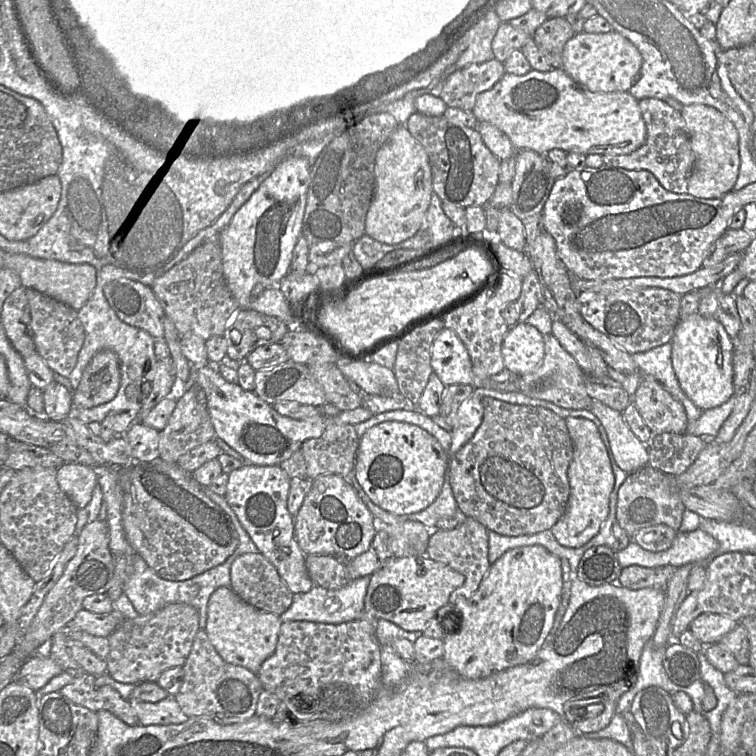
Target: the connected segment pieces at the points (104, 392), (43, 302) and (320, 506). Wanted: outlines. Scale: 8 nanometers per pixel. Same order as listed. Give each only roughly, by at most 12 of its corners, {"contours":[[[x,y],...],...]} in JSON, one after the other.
{"contours":[[[100,350],[73,391],[72,413],[110,402],[120,386],[117,355]],[[25,289],[36,351],[69,378],[85,339],[78,312]],[[347,479],[312,481],[294,517],[307,555],[348,563],[378,521]]]}

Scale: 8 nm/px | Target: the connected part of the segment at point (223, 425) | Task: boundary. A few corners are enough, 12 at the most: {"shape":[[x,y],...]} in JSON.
{"shape":[[215,365],[193,369],[216,434],[249,464],[279,466],[330,423],[372,418],[360,406],[295,420]]}

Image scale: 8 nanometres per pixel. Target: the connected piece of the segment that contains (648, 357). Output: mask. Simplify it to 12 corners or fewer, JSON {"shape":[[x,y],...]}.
{"shape":[[671,343],[632,354],[642,374],[654,377],[681,402],[688,422],[702,410],[681,389]]}

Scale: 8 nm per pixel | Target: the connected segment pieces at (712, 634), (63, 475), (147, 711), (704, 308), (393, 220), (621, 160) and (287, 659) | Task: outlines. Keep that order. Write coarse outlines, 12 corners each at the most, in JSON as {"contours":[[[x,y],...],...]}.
{"contours":[[[706,612],[690,630],[703,645],[717,643],[737,625],[726,615]],[[64,463],[57,482],[78,508],[98,485],[93,468]],[[168,696],[156,703],[130,699],[143,726],[182,724],[189,719]],[[742,278],[730,295],[722,281],[694,290],[702,294],[698,313],[720,322],[733,341],[741,329],[735,297]],[[399,125],[375,157],[365,234],[411,238],[433,192],[427,152]],[[639,100],[645,143],[603,163],[687,193],[696,157],[681,113]],[[281,624],[257,676],[339,721],[381,690],[376,625]]]}

